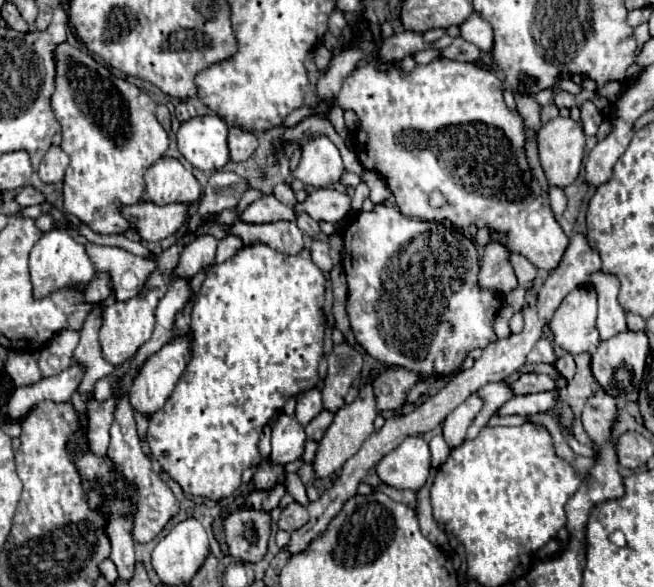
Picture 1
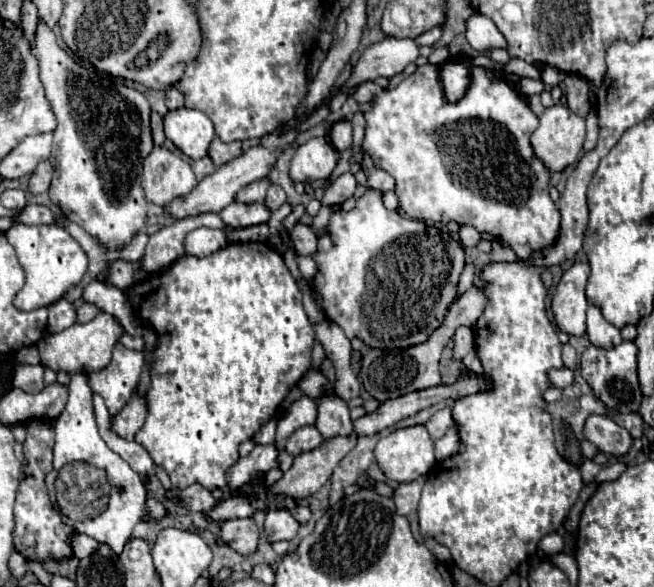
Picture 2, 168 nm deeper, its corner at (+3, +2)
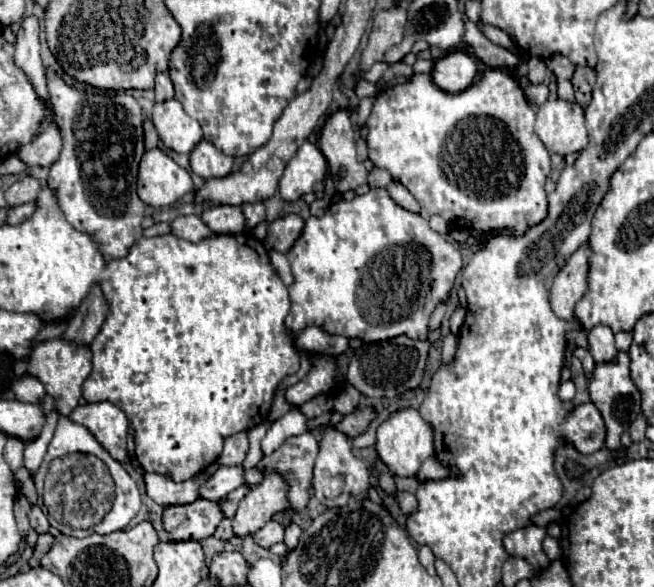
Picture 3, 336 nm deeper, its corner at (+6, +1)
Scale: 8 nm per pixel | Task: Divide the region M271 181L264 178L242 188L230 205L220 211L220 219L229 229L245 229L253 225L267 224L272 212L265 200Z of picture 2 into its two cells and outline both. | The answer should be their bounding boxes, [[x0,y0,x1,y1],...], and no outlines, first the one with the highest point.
[[236,178,271,204],[219,200,272,229]]

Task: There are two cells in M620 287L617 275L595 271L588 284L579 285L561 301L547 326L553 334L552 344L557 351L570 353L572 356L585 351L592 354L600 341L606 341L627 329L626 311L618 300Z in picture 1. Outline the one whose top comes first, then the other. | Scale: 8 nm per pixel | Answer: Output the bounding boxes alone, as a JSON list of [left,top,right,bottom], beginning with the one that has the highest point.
[[589,270,627,341],[547,283,600,356]]

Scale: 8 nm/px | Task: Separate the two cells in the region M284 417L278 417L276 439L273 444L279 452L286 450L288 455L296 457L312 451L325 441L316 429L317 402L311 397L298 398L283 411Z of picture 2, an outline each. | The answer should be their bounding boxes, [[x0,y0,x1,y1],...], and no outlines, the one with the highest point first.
[[273,397,317,452],[285,425,325,457]]

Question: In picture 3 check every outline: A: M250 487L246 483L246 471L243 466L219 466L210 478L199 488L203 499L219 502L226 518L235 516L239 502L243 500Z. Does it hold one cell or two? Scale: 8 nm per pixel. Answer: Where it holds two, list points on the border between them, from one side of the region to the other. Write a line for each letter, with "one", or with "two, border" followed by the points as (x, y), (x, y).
A: two, border (245, 483), (239, 485), (218, 501)

